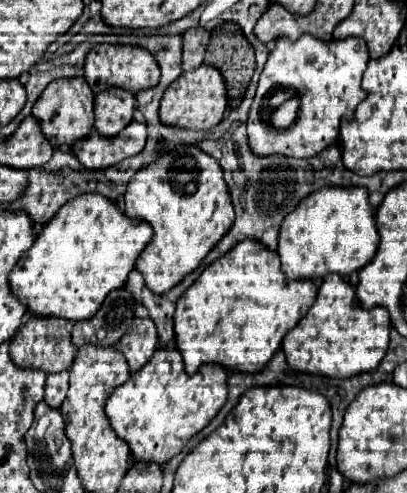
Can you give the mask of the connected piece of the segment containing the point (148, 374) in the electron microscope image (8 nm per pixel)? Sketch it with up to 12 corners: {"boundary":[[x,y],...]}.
{"boundary":[[158,348],[106,416],[134,460],[164,464],[216,416],[224,368],[190,376]]}

